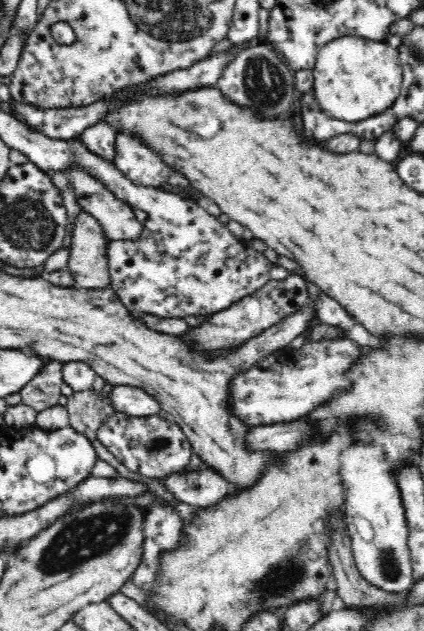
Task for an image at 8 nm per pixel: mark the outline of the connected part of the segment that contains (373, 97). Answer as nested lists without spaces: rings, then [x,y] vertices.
[[[356,36],[334,39],[318,49],[313,69],[316,99],[324,111],[328,111],[334,119],[345,122],[358,122],[378,115],[392,107],[392,103],[400,97],[403,85],[404,65],[400,63],[399,51],[386,41],[378,42]]]

